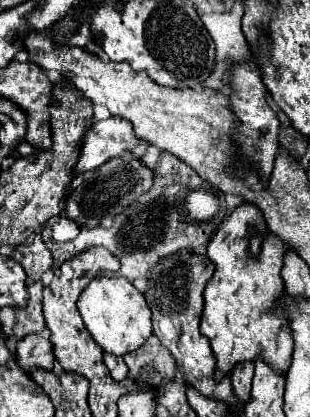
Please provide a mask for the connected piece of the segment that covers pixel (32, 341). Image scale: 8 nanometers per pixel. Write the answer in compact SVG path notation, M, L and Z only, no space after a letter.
M31 334L17 342L17 364L29 372L29 368L43 368L51 370L55 364L51 342L45 340L41 334Z

